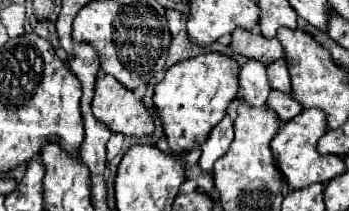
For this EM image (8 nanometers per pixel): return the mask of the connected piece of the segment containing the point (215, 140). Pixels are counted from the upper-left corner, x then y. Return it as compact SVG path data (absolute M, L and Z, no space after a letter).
M225 116L209 134L209 138L205 140L205 144L201 146L201 160L199 166L205 172L213 172L215 162L227 154L229 146L233 142L233 120L229 116Z

